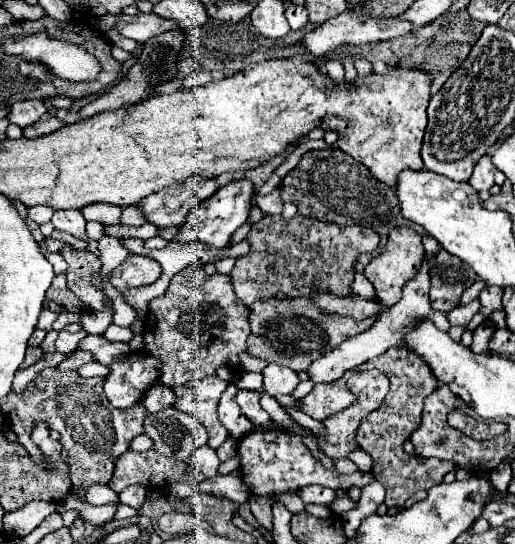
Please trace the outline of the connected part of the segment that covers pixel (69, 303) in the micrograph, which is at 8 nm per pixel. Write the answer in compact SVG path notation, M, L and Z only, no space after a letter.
M65 273L56 274L47 297L45 297L45 307L49 307L55 313L81 313L83 311L83 303L75 297L71 297L71 291L67 289L67 278Z

